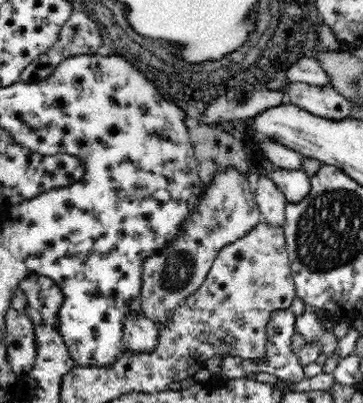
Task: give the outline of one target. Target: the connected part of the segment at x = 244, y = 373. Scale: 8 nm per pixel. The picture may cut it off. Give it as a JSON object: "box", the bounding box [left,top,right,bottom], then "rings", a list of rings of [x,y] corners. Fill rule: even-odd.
{"box":[226,310,304,382],"rings":[[[280,310],[274,312],[270,322],[268,322],[268,344],[266,344],[266,354],[260,360],[228,360],[226,366],[226,374],[228,374],[228,382],[230,380],[242,380],[248,378],[252,380],[256,374],[274,374],[278,380],[284,382],[300,382],[304,380],[304,366],[300,364],[298,354],[292,350],[292,338],[296,336],[296,318],[292,314],[292,310]]]}

